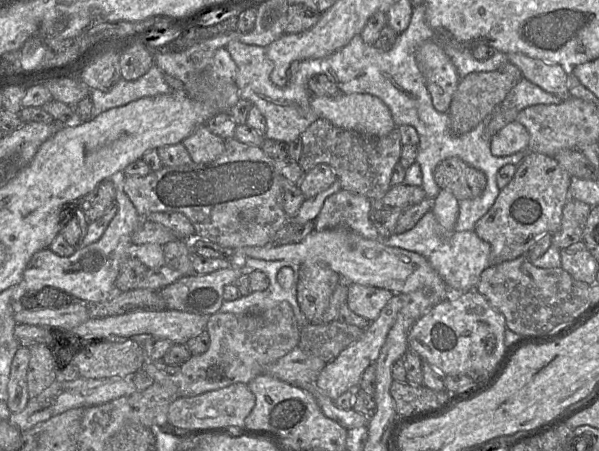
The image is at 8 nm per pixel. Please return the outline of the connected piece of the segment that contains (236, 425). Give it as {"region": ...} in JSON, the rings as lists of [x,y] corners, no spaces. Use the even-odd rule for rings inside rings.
{"region":[[[241,382],[234,383],[227,387],[213,391],[208,391],[197,396],[179,397],[175,401],[173,401],[169,406],[167,415],[168,423],[172,424],[175,427],[185,429],[184,432],[189,434],[222,430],[242,431],[249,428],[245,426],[245,419],[253,410],[255,403],[255,395],[250,390],[247,384]]]}

